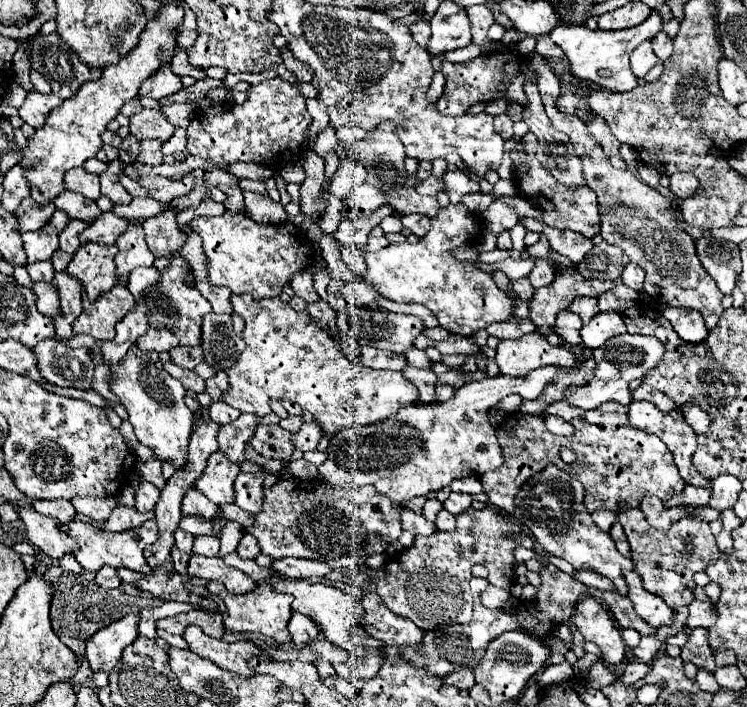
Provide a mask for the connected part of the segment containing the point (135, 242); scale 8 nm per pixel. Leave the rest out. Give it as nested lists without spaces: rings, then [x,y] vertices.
[[[129,224],[129,230],[117,238],[117,248],[119,248],[119,252],[115,256],[117,280],[123,286],[127,286],[127,278],[133,268],[151,266],[155,262],[155,256],[151,254],[151,250],[145,242],[145,232],[143,232],[141,224],[139,226]]]

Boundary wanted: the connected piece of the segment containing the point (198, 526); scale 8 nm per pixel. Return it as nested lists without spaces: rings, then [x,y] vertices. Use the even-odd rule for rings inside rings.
[[[181,518],[179,528],[183,528],[185,532],[199,536],[199,534],[213,534],[213,520],[209,522],[201,522],[199,518]]]

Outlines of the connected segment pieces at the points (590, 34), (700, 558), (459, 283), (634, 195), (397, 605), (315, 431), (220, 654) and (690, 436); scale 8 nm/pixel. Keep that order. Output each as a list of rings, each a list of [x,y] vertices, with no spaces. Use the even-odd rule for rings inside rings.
[[[651,12],[651,16],[635,28],[629,30],[617,30],[617,32],[605,32],[605,30],[589,30],[583,24],[577,26],[557,26],[549,38],[563,48],[565,56],[571,62],[571,72],[581,78],[587,80],[603,90],[611,90],[611,92],[627,92],[633,90],[639,80],[637,76],[631,72],[629,68],[629,56],[631,52],[645,40],[653,38],[657,32],[661,32],[661,16],[657,12]]]
[[[625,510],[625,514],[617,514],[619,522],[625,528],[625,536],[631,550],[631,560],[635,562],[635,572],[643,580],[643,588],[659,598],[663,598],[673,610],[679,606],[689,606],[693,602],[693,574],[703,572],[711,560],[721,556],[719,548],[715,546],[715,536],[709,530],[709,524],[699,520],[681,518],[671,524],[669,530],[657,530],[645,522],[641,510]],[[693,536],[695,550],[693,554],[685,552],[685,538]]]
[[[461,202],[449,204],[441,208],[437,218],[431,218],[431,230],[417,244],[389,244],[379,252],[367,252],[365,280],[393,302],[427,306],[449,334],[473,336],[493,322],[505,322],[513,314],[509,294],[499,290],[493,276],[479,270],[473,262],[461,262],[451,256],[451,248],[463,246],[463,236],[469,236],[465,230],[481,230],[479,218]]]
[[[533,56],[531,66],[537,74],[537,84],[547,116],[551,118],[557,130],[565,132],[571,138],[573,148],[583,162],[583,174],[587,186],[597,194],[603,240],[613,246],[619,246],[631,258],[631,262],[639,264],[645,270],[647,276],[643,290],[651,298],[667,306],[699,310],[703,314],[707,330],[713,330],[717,326],[719,316],[723,314],[723,306],[721,306],[723,294],[717,288],[715,280],[701,266],[695,252],[695,240],[677,224],[671,200],[661,192],[657,192],[655,188],[637,180],[635,174],[631,174],[629,170],[613,168],[609,158],[605,158],[605,152],[597,146],[595,138],[585,130],[585,124],[577,116],[563,114],[555,108],[555,100],[559,96],[559,80],[553,72],[549,72],[545,60]]]
[[[467,508],[457,514],[457,526],[451,532],[433,532],[431,536],[417,536],[413,546],[389,558],[377,570],[367,568],[351,573],[349,582],[383,598],[383,604],[397,616],[409,618],[421,630],[435,630],[437,626],[469,624],[473,620],[473,592],[471,568],[481,564],[488,570],[490,584],[509,590],[515,582],[513,548],[515,540],[507,536],[507,520],[491,508]]]
[[[303,414],[303,426],[301,426],[299,432],[295,432],[291,436],[291,442],[301,452],[307,452],[307,450],[315,450],[317,448],[321,436],[323,436],[323,430],[317,424],[317,420],[311,414]]]
[[[189,626],[185,630],[183,638],[187,640],[189,650],[195,652],[197,656],[209,658],[217,666],[221,666],[225,670],[231,670],[235,674],[241,674],[241,676],[253,676],[255,674],[247,664],[251,658],[261,658],[265,662],[273,660],[267,652],[263,652],[257,644],[253,644],[249,640],[229,644],[225,640],[217,640],[217,638],[211,638],[211,636],[203,634],[203,630],[197,628],[197,626]]]
[[[631,402],[631,404],[629,404],[629,422],[631,422],[635,428],[643,430],[643,432],[649,432],[649,434],[659,436],[659,438],[667,444],[667,448],[671,450],[671,454],[673,454],[673,458],[675,458],[675,464],[677,464],[677,468],[679,468],[679,474],[681,474],[681,478],[683,478],[687,484],[691,484],[691,486],[701,486],[701,488],[711,490],[711,482],[709,482],[707,478],[703,478],[703,476],[695,470],[695,466],[693,466],[693,462],[691,462],[691,456],[693,456],[693,452],[695,452],[695,448],[697,448],[697,440],[695,440],[693,428],[685,422],[685,418],[683,418],[683,414],[681,414],[679,410],[661,412],[661,410],[657,410],[657,408],[655,408],[653,404],[649,404],[649,402]]]

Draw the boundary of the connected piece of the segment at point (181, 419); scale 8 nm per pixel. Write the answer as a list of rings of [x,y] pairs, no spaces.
[[[131,346],[121,366],[111,366],[111,372],[111,388],[121,398],[137,440],[151,448],[161,462],[171,462],[175,470],[187,470],[187,444],[193,432],[193,412],[183,402],[183,384],[165,372],[159,354],[141,354],[135,346]]]

